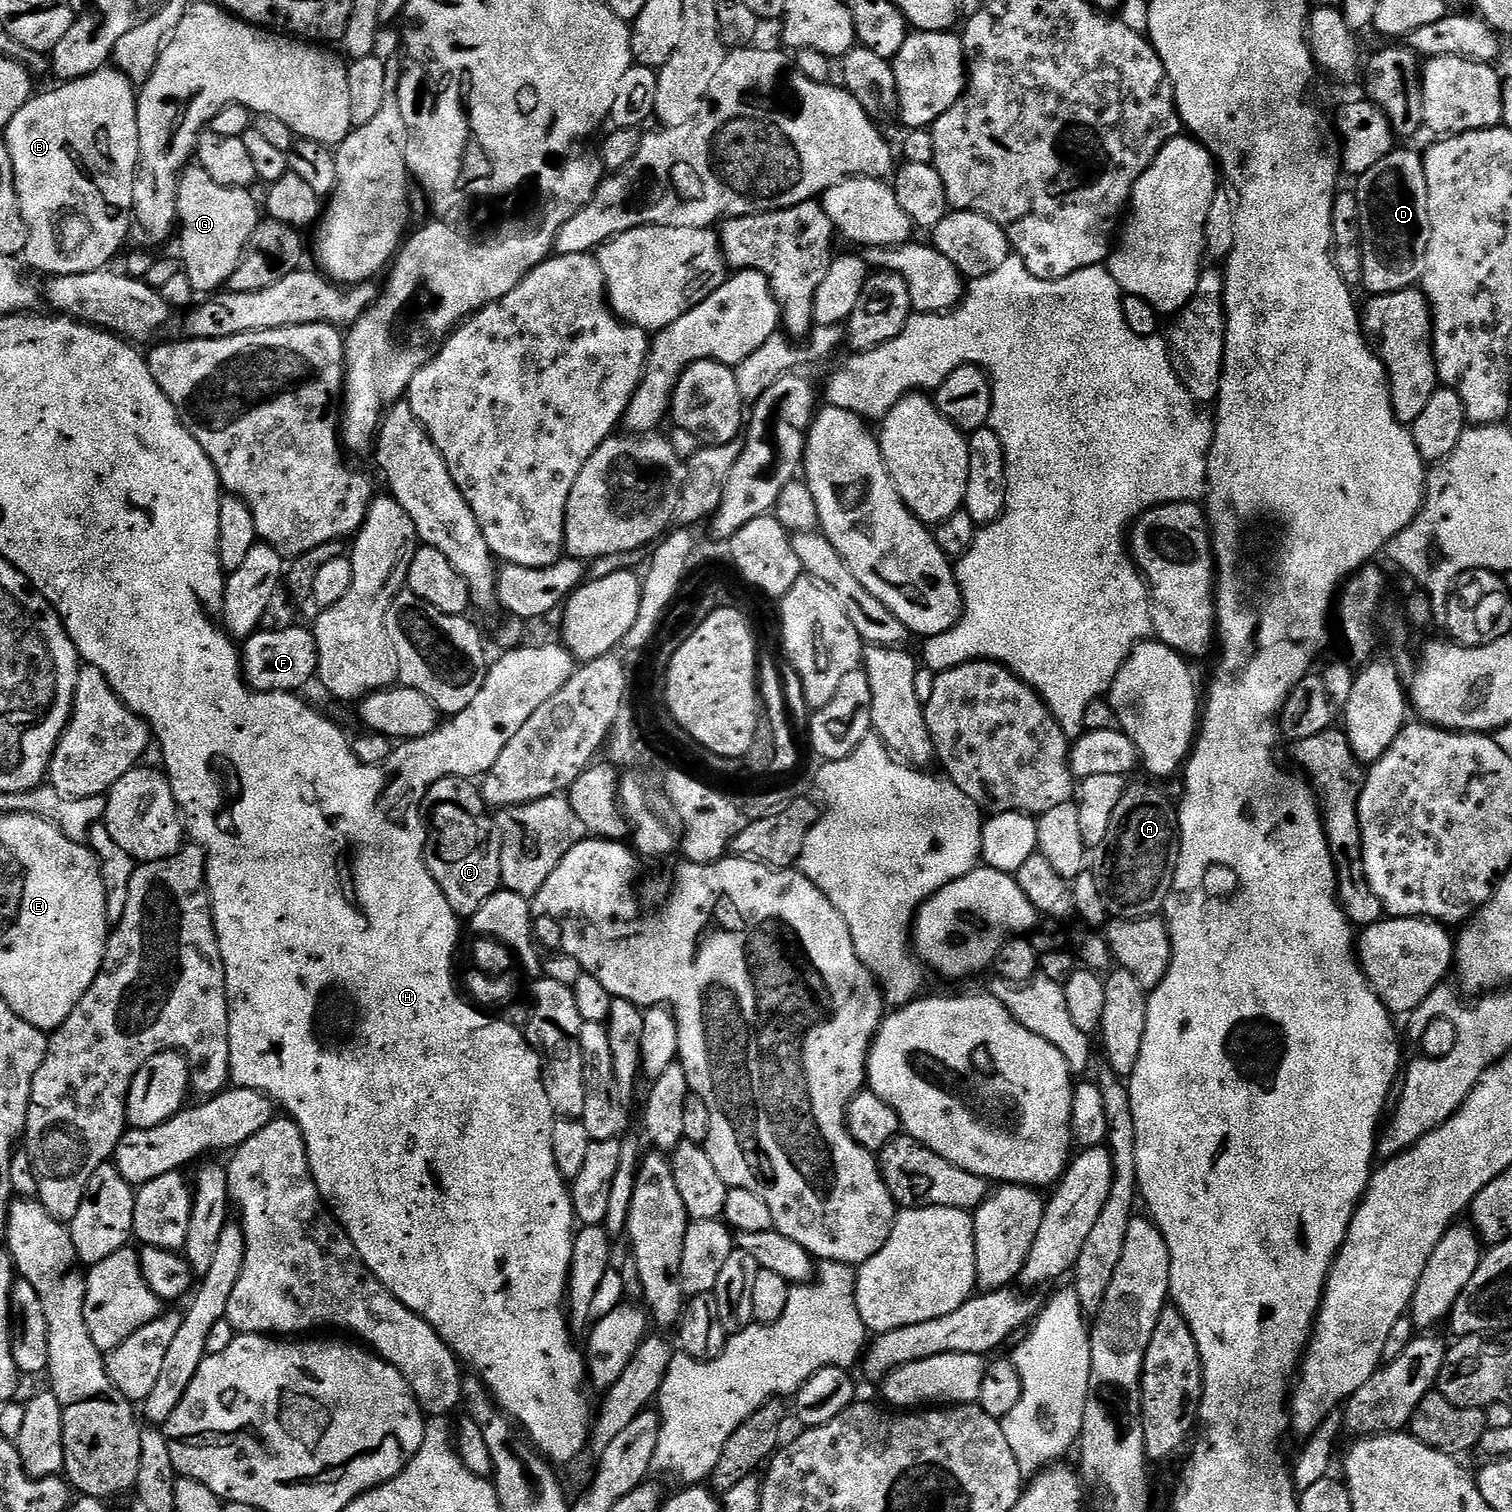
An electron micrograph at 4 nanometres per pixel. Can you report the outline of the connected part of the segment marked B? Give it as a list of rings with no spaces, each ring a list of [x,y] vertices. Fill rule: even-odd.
[[[105,66],[99,72],[84,76],[80,80],[69,80],[61,83],[60,88],[53,92],[44,92],[33,95],[14,114],[14,118],[3,129],[2,140],[8,146],[8,153],[12,159],[12,169],[16,179],[16,193],[20,199],[20,213],[28,227],[28,241],[22,256],[29,269],[37,268],[45,272],[45,277],[65,276],[66,274],[86,274],[99,268],[108,268],[111,260],[115,258],[116,251],[129,239],[134,227],[134,184],[136,182],[136,169],[140,166],[140,151],[138,150],[138,118],[136,117],[137,89],[123,72],[112,66]]]

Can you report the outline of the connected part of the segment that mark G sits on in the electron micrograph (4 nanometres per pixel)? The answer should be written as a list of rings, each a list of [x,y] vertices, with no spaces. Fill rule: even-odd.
[[[189,166],[180,177],[178,194],[178,236],[182,270],[198,294],[212,294],[223,289],[238,270],[254,230],[262,222],[262,208],[256,205],[247,188],[218,186],[199,166]]]

